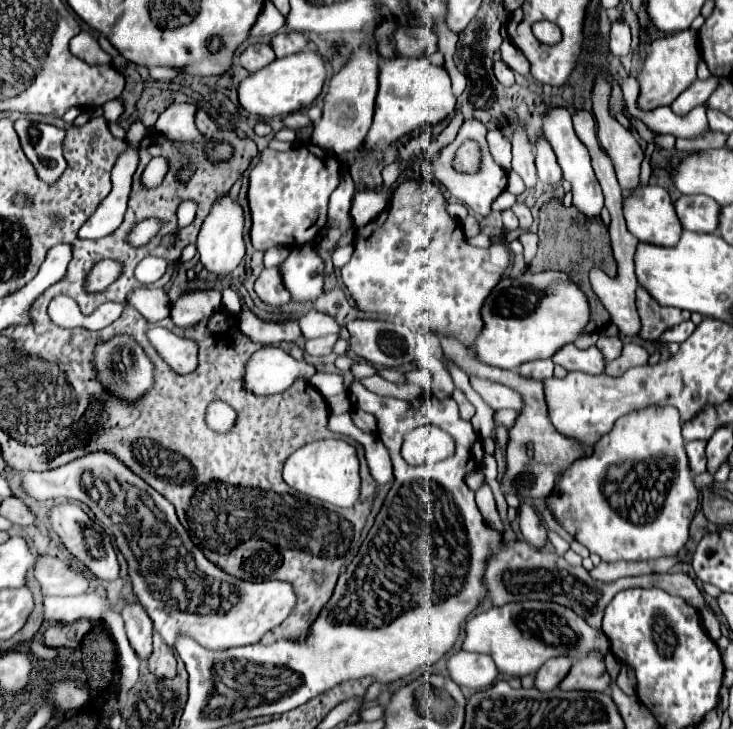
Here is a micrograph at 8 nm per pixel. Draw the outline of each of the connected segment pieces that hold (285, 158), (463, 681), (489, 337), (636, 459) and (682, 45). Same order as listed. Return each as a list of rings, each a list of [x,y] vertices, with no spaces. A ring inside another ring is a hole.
[[[302,145],[290,151],[264,149],[258,163],[250,171],[248,185],[248,205],[252,215],[250,239],[258,251],[268,247],[300,247],[318,237],[326,227],[328,199],[338,187],[342,177],[342,167],[336,155],[316,147]]]
[[[460,651],[448,659],[448,673],[460,687],[470,689],[488,689],[500,675],[492,657],[468,651]]]
[[[526,271],[520,277],[502,277],[484,303],[482,319],[484,329],[474,343],[476,357],[492,367],[518,369],[526,361],[550,359],[560,347],[574,343],[590,323],[590,305],[566,273]]]
[[[646,407],[620,417],[614,429],[596,443],[594,453],[574,461],[562,473],[554,491],[546,497],[546,505],[562,529],[580,541],[590,553],[600,555],[602,561],[676,557],[688,541],[690,521],[698,509],[698,491],[692,483],[680,429],[680,415],[674,407]]]
[[[686,29],[686,31],[652,41],[650,51],[638,75],[638,81],[640,81],[638,105],[642,109],[670,105],[696,79],[696,67],[700,61],[702,57],[700,57],[700,47],[698,47],[698,33],[694,29]]]

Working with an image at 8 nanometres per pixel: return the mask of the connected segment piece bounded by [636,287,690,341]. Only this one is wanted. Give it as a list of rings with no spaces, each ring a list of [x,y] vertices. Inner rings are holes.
[[[644,287],[636,289],[636,307],[640,313],[640,321],[642,321],[640,337],[648,339],[648,341],[660,339],[660,335],[664,331],[690,319],[690,311],[656,305],[656,301],[652,301],[652,297],[648,297],[648,291]]]

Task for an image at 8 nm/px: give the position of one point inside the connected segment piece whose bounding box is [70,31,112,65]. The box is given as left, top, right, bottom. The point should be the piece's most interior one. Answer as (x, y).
(84, 46)

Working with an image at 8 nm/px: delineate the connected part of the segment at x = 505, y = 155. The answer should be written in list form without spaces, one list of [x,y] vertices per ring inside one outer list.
[[[494,127],[494,129],[488,129],[488,143],[490,143],[490,151],[492,151],[492,156],[496,163],[509,172],[512,159],[510,139],[504,137],[498,127]]]

